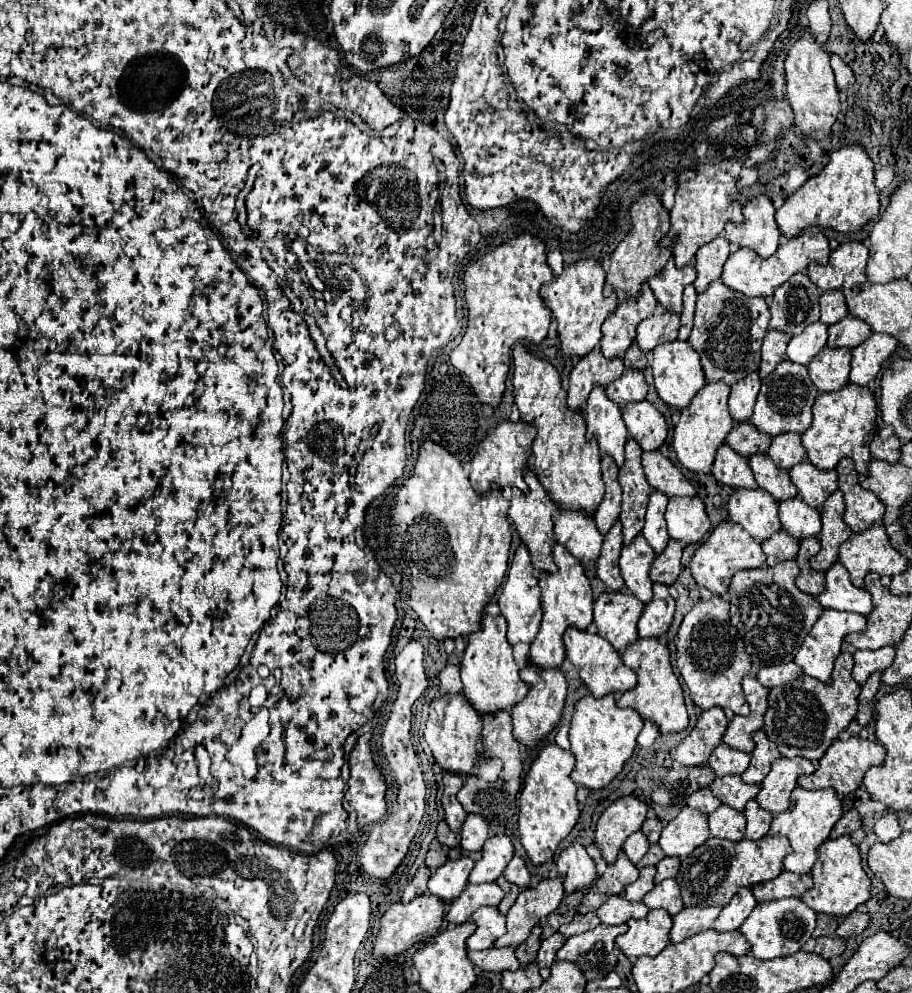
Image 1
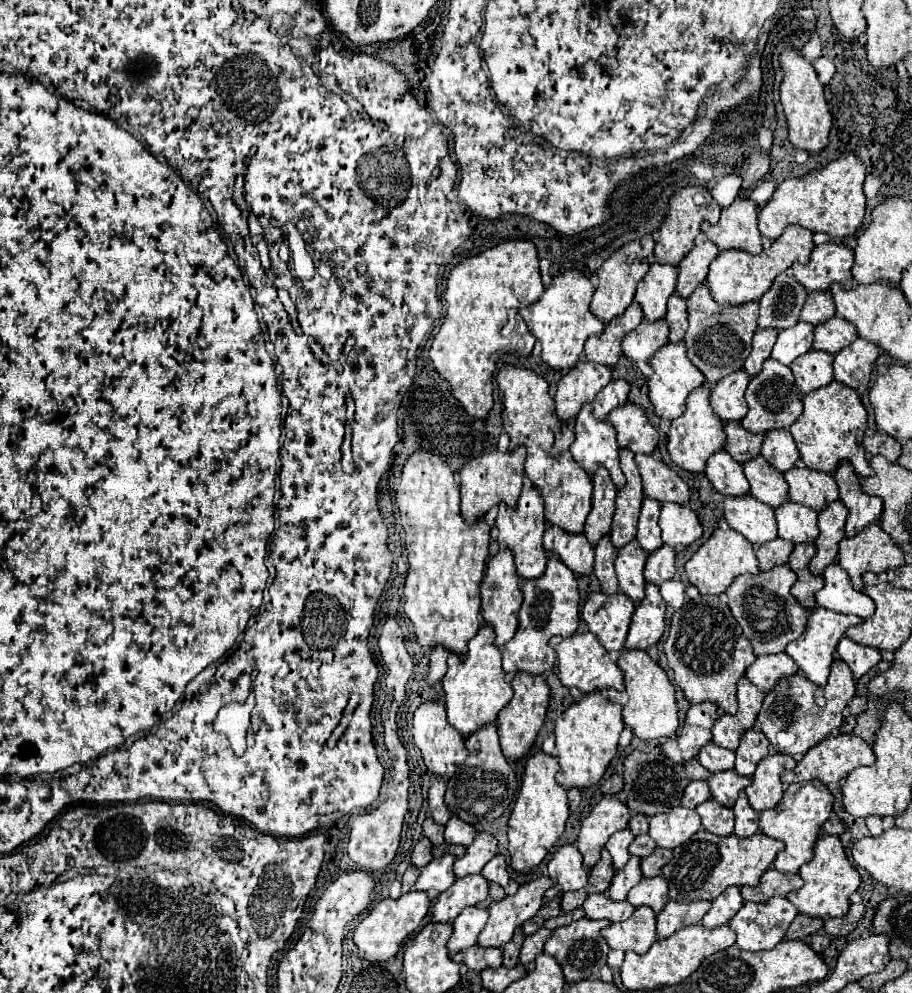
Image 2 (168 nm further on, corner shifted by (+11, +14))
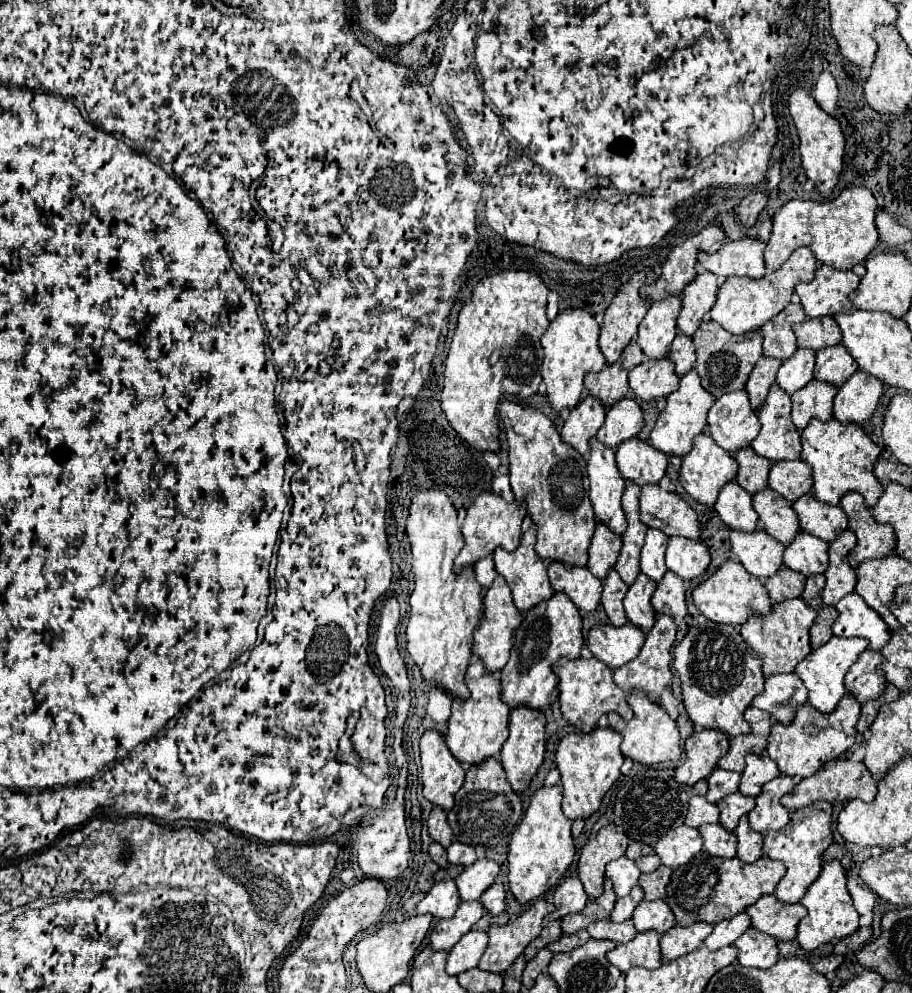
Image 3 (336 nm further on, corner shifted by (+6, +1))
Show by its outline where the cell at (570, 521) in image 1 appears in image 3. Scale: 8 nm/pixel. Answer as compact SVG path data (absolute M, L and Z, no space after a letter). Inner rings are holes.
M549 563L549 581L553 591L565 593L579 611L597 611L601 601L601 581L587 569L565 569L563 563Z

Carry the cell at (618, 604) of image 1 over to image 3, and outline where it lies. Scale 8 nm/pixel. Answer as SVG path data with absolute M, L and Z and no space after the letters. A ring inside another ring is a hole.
M633 623L619 629L613 625L597 625L587 635L587 647L595 659L603 661L611 669L617 669L635 659L643 647L645 633Z

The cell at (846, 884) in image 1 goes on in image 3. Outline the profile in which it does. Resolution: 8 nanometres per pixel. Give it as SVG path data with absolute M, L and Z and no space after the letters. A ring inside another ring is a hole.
M839 861L825 863L821 869L821 875L817 881L807 889L805 897L799 901L807 909L807 917L801 919L799 929L797 929L797 943L805 951L813 951L823 943L839 941L859 929L859 913L853 907L851 895L847 891L847 879L845 871L839 865Z

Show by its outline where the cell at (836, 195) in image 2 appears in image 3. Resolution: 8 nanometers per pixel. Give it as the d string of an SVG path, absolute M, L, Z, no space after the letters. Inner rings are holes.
M847 187L837 199L823 203L793 199L773 217L773 233L765 247L765 267L777 271L795 249L809 247L823 265L849 271L851 267L863 263L879 241L875 213L877 201L865 187Z

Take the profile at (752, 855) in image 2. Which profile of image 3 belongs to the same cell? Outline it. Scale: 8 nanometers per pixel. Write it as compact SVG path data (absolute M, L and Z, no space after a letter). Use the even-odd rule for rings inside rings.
M701 853L697 859L691 859L687 865L679 867L671 875L671 883L667 885L667 905L675 913L677 925L693 925L693 923L719 923L723 919L735 917L737 913L745 911L753 905L759 897L775 893L777 883L785 873L785 865L779 861L771 861L769 857L761 857L759 861L747 865L733 859L719 859L707 857Z

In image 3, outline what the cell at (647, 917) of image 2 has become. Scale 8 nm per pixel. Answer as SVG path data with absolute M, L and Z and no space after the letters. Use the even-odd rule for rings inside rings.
M637 933L633 941L617 945L611 953L607 953L607 959L621 973L627 973L635 965L645 967L645 969L659 969L663 965L661 949L659 949L659 935Z

